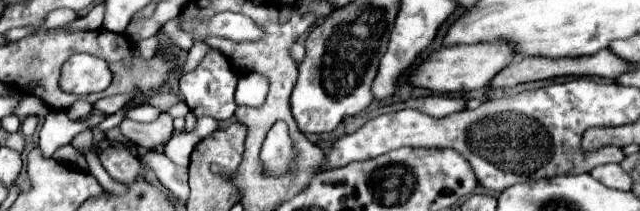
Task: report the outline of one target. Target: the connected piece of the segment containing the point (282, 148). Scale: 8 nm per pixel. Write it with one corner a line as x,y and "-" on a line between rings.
277,121
271,127
271,131
267,133
267,139
261,147
263,175
267,175
267,177
285,175
291,169
291,163
295,161
297,153
299,151
293,147
287,125
283,121

